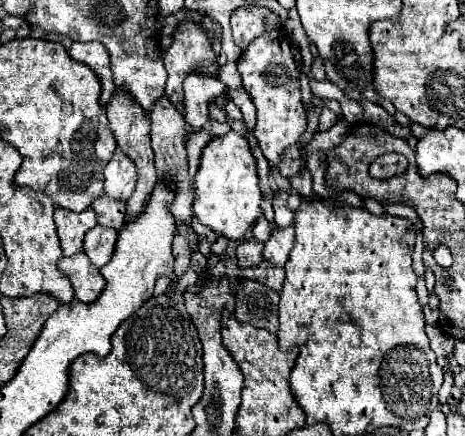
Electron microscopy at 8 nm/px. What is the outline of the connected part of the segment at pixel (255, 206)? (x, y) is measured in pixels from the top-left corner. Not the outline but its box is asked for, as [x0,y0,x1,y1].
[194,132,262,238]

